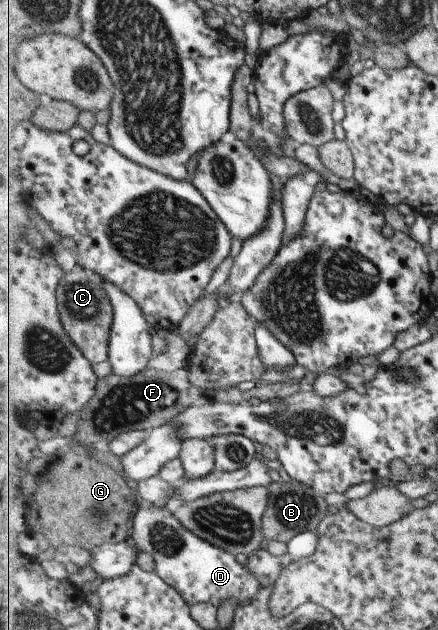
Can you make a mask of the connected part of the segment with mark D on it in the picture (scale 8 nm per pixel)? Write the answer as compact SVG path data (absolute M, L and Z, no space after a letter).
M144 502L134 519L134 536L132 540L140 551L152 556L155 561L154 570L162 577L162 580L166 581L166 584L177 589L189 605L202 602L202 604L212 604L212 606L220 608L224 602L236 600L238 608L240 604L250 602L252 598L256 598L258 592L260 592L262 584L260 584L258 576L254 576L248 570L247 565L240 564L236 560L235 554L230 551L224 550L208 542L208 540L204 540L198 534L194 534L192 530L188 530L178 518L175 518L174 507L172 506Z

